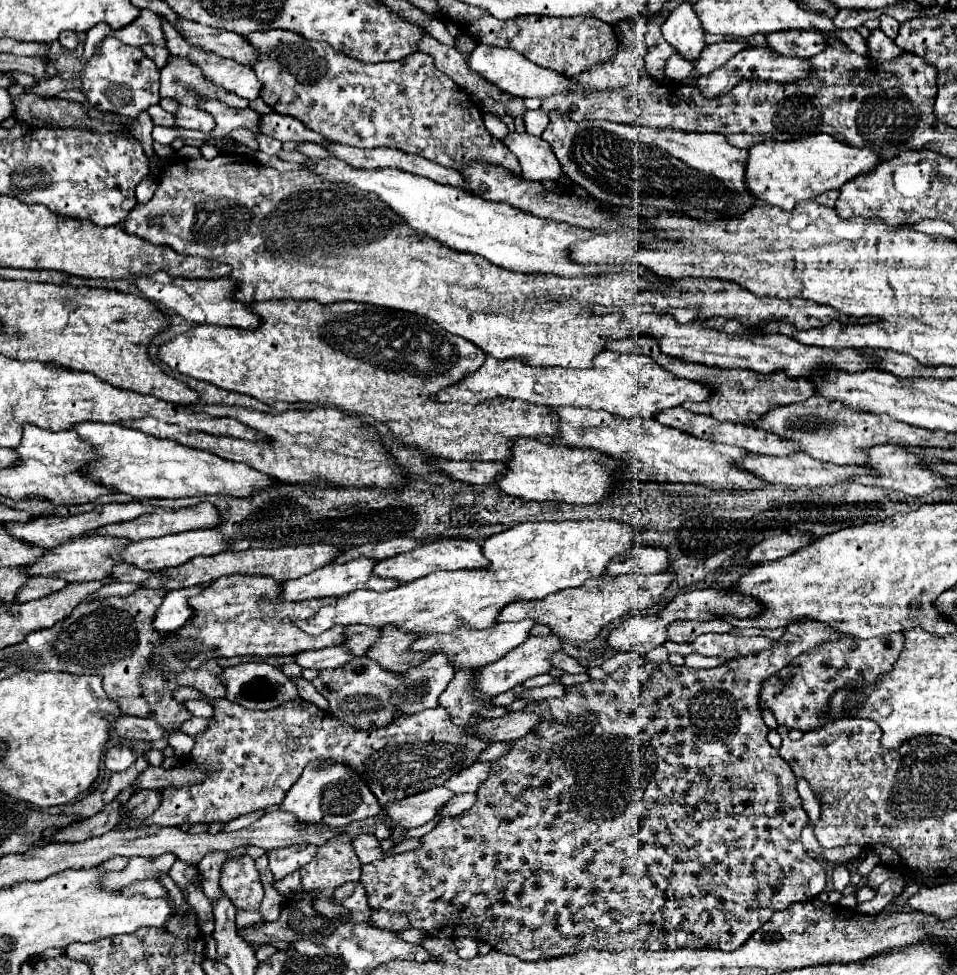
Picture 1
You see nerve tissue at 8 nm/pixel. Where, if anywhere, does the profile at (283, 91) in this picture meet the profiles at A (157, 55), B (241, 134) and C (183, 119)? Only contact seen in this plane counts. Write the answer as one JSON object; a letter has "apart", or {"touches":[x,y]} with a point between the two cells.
{"A":"apart","B":"apart","C":"apart"}

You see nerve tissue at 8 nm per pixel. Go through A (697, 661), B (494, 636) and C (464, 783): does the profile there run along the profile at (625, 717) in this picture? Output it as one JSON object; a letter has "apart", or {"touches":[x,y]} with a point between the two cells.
{"A":{"touches":[704,668]},"B":"apart","C":{"touches":[485,779]}}

